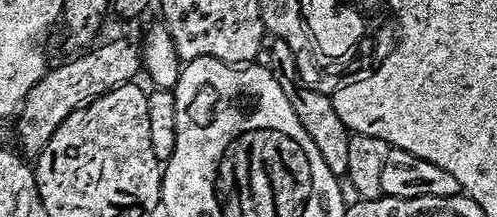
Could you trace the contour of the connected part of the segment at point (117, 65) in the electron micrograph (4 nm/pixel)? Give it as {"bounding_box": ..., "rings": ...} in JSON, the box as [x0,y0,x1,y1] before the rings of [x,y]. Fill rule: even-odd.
{"bounding_box":[16,38,144,156],"rings":[[[122,38],[101,42],[75,53],[59,66],[51,65],[42,79],[32,84],[16,115],[18,142],[22,145],[20,150],[23,155],[37,156],[48,144],[48,140],[52,140],[52,132],[56,132],[56,128],[60,128],[60,124],[64,124],[64,120],[72,116],[72,112],[112,92],[112,88],[137,79],[138,70],[140,74],[144,66],[139,43],[125,42]]]}

